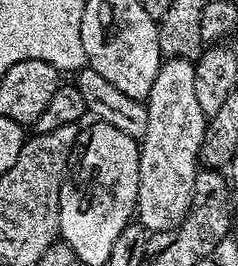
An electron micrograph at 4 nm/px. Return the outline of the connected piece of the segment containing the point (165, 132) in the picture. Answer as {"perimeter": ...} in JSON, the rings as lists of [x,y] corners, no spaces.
{"perimeter":[[[165,58],[146,100],[148,120],[140,143],[140,180],[136,210],[145,231],[168,231],[184,220],[192,204],[192,190],[204,136],[206,116],[194,93],[196,64],[190,59]]]}

